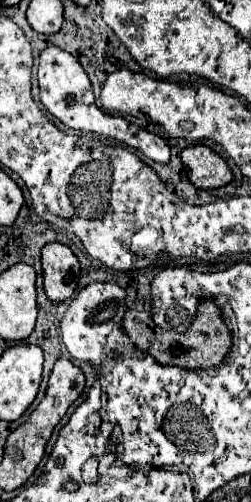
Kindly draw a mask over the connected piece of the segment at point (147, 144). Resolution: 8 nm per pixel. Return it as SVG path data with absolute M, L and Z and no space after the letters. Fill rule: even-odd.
M48 46L46 50L42 50L40 66L38 66L38 84L40 84L40 102L64 126L114 138L118 142L128 144L130 148L140 150L144 156L148 156L154 162L160 162L160 164L170 162L170 148L168 148L164 138L160 138L152 132L146 132L146 130L138 128L136 124L126 122L124 118L114 118L114 116L102 112L100 108L96 108L94 104L88 106L88 100L94 100L92 86L90 86L90 80L88 80L86 72L80 66L80 62L72 54L60 50L58 46Z

